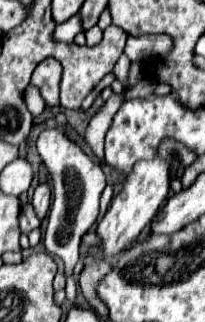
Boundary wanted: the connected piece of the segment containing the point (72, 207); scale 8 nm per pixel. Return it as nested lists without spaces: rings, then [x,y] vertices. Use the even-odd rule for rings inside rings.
[[[48,128],[44,130],[38,140],[38,154],[42,156],[44,164],[50,170],[52,176],[52,208],[48,214],[48,228],[44,234],[44,244],[48,254],[58,254],[64,260],[64,272],[68,276],[66,282],[66,296],[74,300],[76,296],[76,282],[72,280],[72,268],[78,262],[78,248],[82,236],[90,230],[90,226],[98,218],[98,208],[100,208],[100,194],[106,186],[104,172],[100,164],[96,164],[78,144],[68,140],[68,136],[58,130],[58,128]]]

